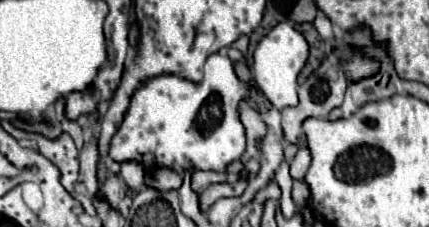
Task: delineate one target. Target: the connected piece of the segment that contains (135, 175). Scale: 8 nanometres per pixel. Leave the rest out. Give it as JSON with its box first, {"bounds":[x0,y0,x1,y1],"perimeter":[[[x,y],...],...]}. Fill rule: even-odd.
{"bounds":[121,164,145,192],"perimeter":[[[121,164],[121,178],[125,182],[125,186],[133,192],[141,190],[145,186],[145,172],[143,172],[143,166],[141,164]]]}

